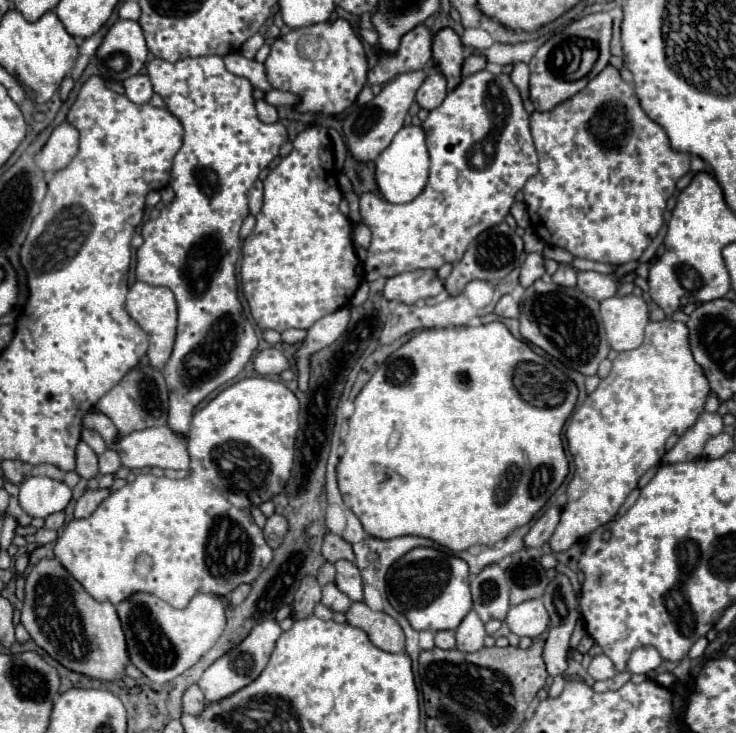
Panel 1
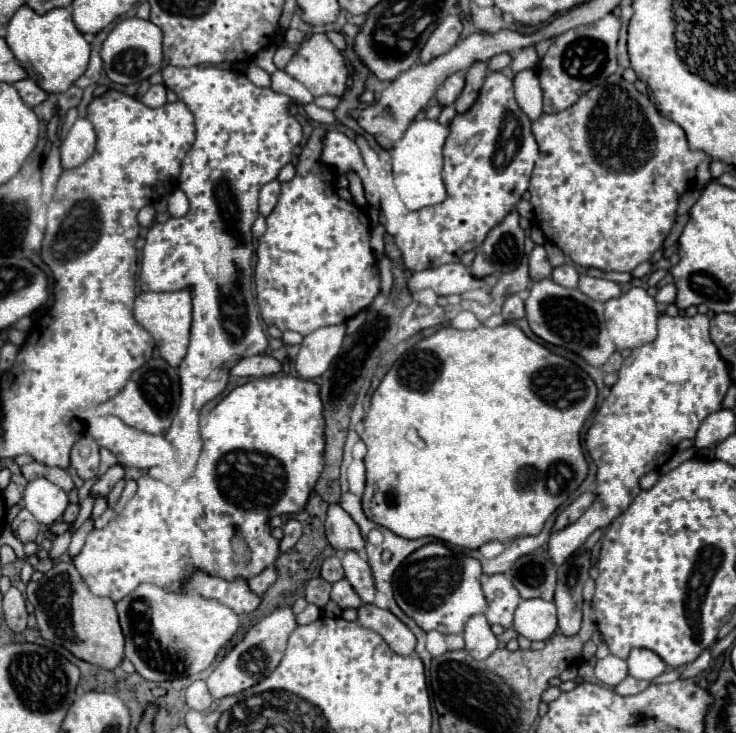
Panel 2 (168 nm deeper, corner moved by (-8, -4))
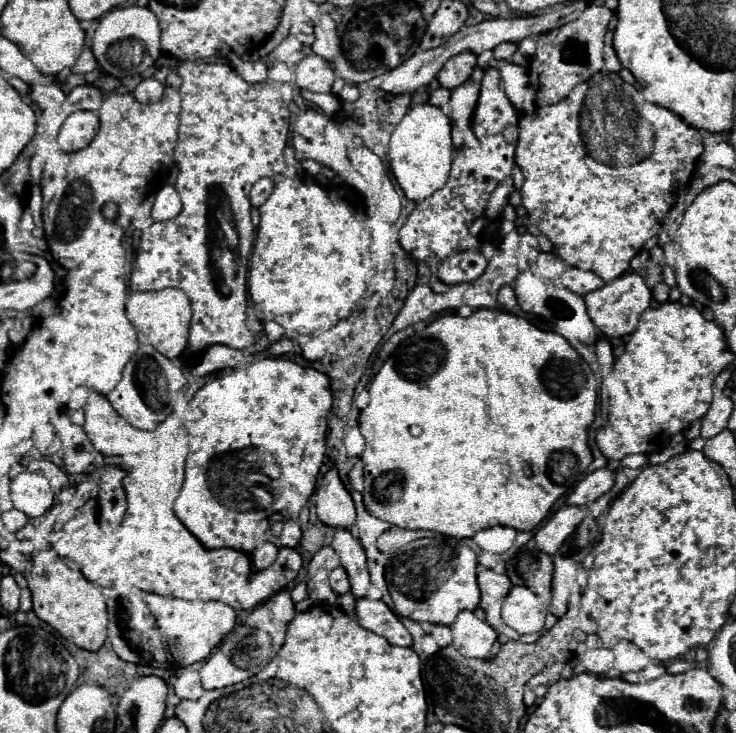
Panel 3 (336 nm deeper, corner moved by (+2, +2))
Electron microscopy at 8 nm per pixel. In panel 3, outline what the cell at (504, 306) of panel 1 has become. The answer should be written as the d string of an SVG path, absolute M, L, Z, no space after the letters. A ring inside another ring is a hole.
M502 286L498 292L498 308L502 310L512 310L516 306L516 296L512 286Z

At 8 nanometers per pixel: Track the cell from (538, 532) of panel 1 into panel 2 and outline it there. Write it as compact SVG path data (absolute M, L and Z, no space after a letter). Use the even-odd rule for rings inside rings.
M584 492L584 494L580 494L570 506L566 506L566 508L558 514L556 524L554 524L554 532L566 528L566 526L572 524L572 522L576 522L576 520L592 506L594 500L596 500L596 494L594 494L594 492Z

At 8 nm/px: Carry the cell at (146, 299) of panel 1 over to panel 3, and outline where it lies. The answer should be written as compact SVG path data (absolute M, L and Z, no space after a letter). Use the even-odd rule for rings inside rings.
M162 288L162 290L150 290L150 292L132 292L126 304L128 320L148 336L150 344L162 352L166 358L174 360L180 358L182 350L188 344L188 324L192 318L192 308L188 296L180 288Z

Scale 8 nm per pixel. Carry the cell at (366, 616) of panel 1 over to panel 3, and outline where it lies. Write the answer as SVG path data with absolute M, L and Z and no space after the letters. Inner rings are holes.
M356 598L356 618L362 628L382 636L388 644L394 644L394 646L412 644L410 632L404 628L404 624L390 612L390 608L382 600Z

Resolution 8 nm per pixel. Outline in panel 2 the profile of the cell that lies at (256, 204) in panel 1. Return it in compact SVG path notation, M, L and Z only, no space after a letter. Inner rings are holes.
M278 180L266 184L260 190L260 214L262 216L268 216L274 210L274 206L278 202L278 194L280 194L280 182Z

